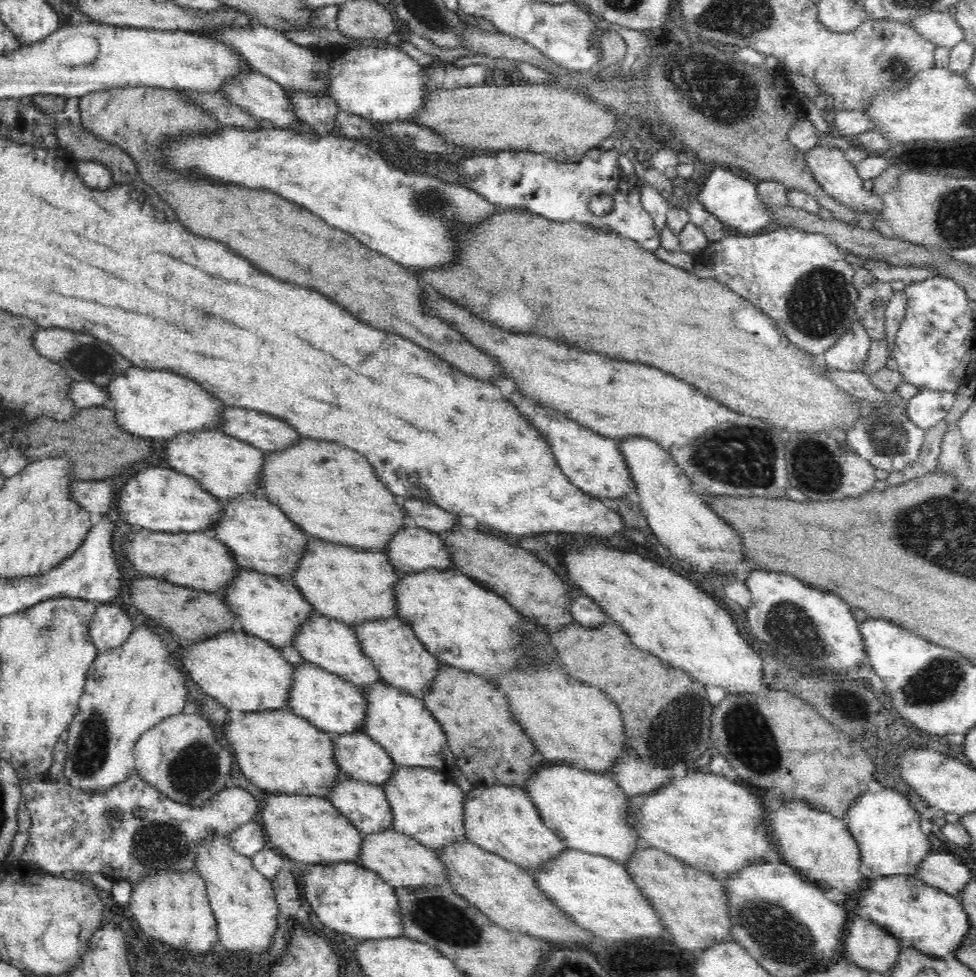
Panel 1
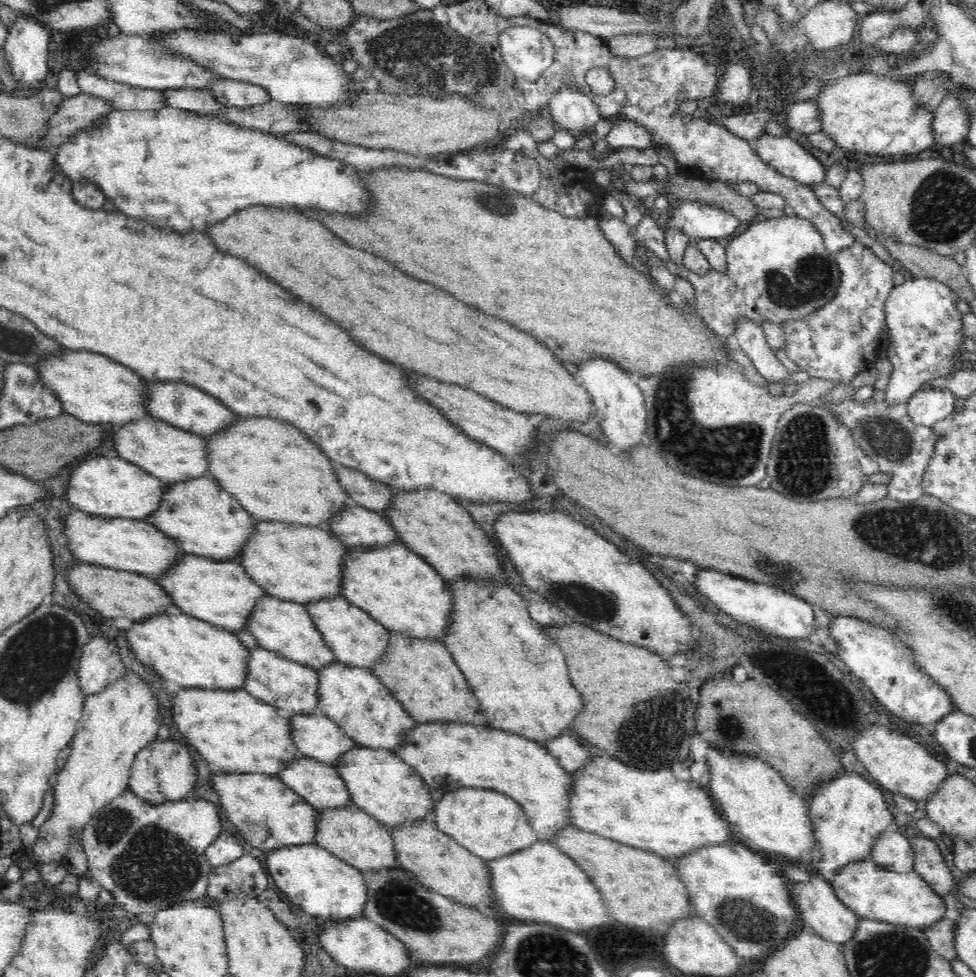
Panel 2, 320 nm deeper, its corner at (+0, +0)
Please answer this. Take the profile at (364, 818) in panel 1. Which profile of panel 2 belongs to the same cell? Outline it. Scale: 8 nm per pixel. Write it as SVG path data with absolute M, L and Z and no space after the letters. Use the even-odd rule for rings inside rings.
M298 758L277 775L320 813L353 806L353 797L341 772L312 758Z

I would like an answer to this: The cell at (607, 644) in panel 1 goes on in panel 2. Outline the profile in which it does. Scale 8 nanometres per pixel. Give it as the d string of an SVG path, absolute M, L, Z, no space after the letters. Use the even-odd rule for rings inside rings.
M578 621L566 625L545 626L545 632L550 635L550 638L554 639L554 642L560 644L560 648L562 648L562 652L565 654L570 678L572 678L574 686L576 686L576 688L582 692L582 696L586 698L586 710L584 710L584 714L582 714L578 720L574 720L576 728L573 728L573 733L578 738L583 742L605 750L612 758L616 758L620 762L637 769L651 769L654 771L670 769L674 764L680 764L680 762L688 760L688 755L691 754L690 748L692 748L692 738L698 736L698 731L696 731L698 703L696 702L696 704L694 704L694 702L692 702L688 684L685 684L682 681L676 682L676 680L674 680L674 676L670 674L670 666L662 660L665 656L658 656L658 654L646 652L646 648L638 648L638 646L632 646L632 644L624 644L624 642L619 641L612 636L608 636L603 632L594 630L592 627L579 623Z

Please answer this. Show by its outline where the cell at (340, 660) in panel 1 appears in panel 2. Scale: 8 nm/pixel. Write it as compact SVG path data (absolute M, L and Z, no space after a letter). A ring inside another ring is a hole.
M268 596L254 608L246 630L256 638L259 647L274 651L286 660L307 665L311 669L322 670L330 664L339 663L336 653L326 643L306 605Z

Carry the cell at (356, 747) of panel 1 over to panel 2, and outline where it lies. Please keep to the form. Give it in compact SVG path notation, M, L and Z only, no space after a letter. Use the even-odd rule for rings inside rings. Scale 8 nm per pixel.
M324 714L290 717L294 743L306 757L324 765L336 765L342 756L358 746L340 725Z

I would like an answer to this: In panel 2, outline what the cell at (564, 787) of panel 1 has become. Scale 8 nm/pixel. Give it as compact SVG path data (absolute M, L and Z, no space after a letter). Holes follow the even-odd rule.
M418 723L395 754L414 767L432 789L450 793L463 787L488 788L506 794L522 807L540 841L557 840L566 828L575 827L571 821L574 776L540 743L492 727Z

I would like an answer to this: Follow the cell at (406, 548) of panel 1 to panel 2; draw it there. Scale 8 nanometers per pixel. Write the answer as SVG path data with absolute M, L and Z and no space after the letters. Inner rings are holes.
M354 503L346 504L342 515L326 530L344 541L349 548L384 548L401 542L390 519Z

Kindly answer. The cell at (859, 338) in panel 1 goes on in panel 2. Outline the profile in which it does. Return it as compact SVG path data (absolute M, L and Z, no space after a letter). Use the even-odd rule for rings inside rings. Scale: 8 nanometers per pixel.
M862 243L842 248L835 257L842 273L836 298L830 305L820 309L806 321L782 324L782 328L788 336L787 348L782 356L794 369L805 371L810 377L828 378L846 385L851 383L860 372L875 367L875 359L880 354L880 332L885 324L885 303L896 285L894 280L896 271Z

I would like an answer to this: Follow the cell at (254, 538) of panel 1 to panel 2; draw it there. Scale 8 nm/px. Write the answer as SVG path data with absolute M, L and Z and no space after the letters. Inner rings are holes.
M202 476L185 483L167 484L160 510L147 522L170 535L187 553L214 561L240 563L251 536L257 531L258 520L230 492L222 489L216 479Z

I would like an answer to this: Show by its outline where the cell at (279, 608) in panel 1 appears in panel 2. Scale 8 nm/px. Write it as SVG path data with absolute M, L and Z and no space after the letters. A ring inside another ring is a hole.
M190 553L182 556L177 568L157 580L174 598L176 611L233 633L249 628L249 618L253 615L254 608L269 596L265 588L254 582L240 563L214 561Z

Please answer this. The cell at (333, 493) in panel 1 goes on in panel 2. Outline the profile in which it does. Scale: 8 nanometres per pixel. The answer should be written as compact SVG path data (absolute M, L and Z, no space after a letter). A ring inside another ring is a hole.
M244 416L238 420L238 424L232 424L221 435L206 437L206 443L211 452L209 476L216 479L226 492L234 494L259 521L326 529L342 515L346 504L353 503L338 477L332 459L316 442L290 423L270 417L256 419Z

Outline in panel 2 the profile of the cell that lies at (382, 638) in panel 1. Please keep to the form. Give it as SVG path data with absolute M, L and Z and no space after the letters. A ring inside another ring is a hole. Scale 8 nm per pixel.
M342 596L324 599L317 603L306 604L306 609L310 611L314 623L322 631L326 643L336 653L340 663L370 671L376 664L380 664L380 660L383 660L386 652L389 652L392 631L380 624L369 612L352 603L350 599Z

